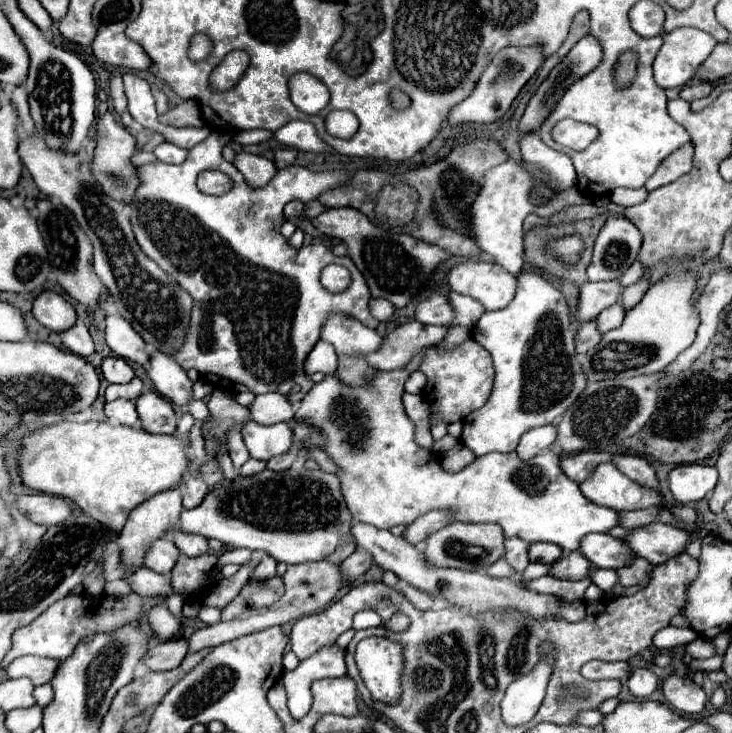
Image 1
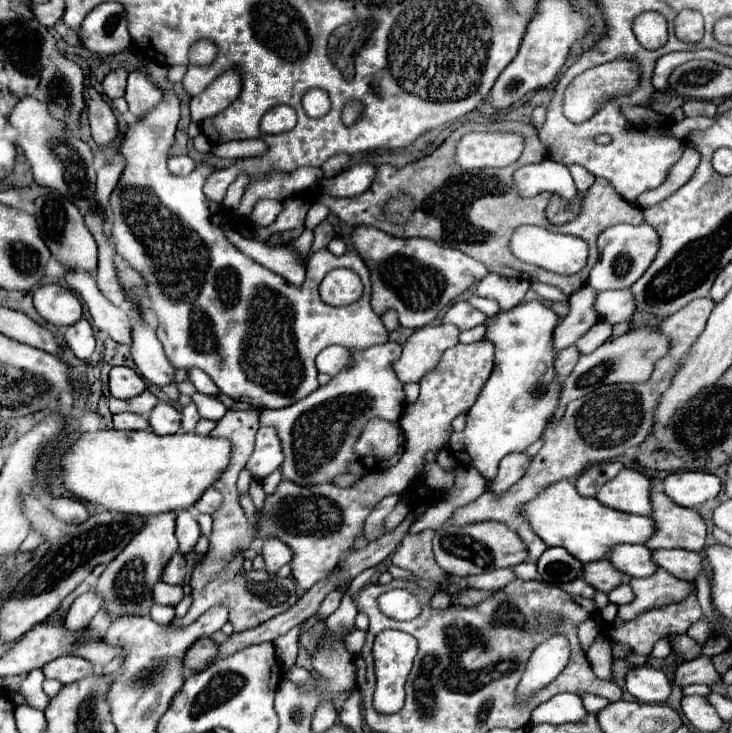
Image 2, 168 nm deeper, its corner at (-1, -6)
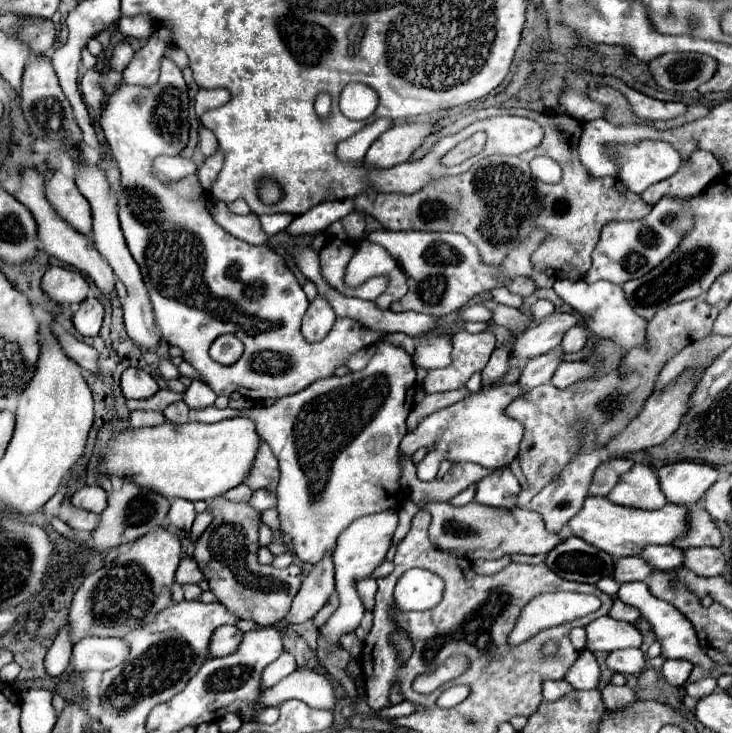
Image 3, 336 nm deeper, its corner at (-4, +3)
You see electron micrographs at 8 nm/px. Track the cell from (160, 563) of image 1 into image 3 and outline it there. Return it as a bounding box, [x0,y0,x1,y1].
[176,556,204,584]

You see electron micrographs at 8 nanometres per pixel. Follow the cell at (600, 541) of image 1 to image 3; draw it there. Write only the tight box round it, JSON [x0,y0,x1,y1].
[642,546,684,570]

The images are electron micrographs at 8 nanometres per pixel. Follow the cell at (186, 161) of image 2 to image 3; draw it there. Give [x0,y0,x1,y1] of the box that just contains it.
[154,156,196,180]

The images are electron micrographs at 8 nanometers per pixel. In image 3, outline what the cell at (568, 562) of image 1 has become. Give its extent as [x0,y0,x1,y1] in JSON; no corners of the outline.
[614,556,654,584]

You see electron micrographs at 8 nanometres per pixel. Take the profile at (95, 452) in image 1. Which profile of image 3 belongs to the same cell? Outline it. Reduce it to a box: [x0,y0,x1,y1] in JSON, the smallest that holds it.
[100,416,260,500]

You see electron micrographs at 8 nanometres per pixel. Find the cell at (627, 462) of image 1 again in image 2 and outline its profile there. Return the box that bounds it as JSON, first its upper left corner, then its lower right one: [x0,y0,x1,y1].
[645,489,707,551]

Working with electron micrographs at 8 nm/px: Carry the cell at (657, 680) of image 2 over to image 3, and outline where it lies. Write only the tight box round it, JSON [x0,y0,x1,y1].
[606,648,646,674]

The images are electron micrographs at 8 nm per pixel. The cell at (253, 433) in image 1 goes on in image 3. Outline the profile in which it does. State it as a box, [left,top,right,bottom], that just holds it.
[246,442,280,490]

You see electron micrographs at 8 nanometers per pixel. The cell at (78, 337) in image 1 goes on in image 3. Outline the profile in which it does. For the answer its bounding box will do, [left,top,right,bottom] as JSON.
[72,296,104,336]

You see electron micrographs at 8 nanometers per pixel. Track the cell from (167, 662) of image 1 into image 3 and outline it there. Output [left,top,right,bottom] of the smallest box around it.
[210,626,242,656]

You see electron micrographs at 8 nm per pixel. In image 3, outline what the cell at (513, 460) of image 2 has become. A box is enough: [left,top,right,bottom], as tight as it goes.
[474,468,520,508]

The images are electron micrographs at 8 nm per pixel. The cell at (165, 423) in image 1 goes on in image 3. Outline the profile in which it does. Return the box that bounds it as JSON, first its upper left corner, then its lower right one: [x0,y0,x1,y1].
[164,402,190,424]

